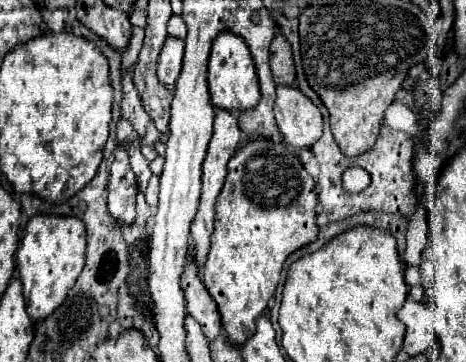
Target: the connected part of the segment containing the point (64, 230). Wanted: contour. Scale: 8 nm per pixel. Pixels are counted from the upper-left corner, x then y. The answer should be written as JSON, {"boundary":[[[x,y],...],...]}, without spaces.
{"boundary":[[[34,216],[28,222],[16,252],[16,268],[22,280],[26,312],[30,320],[44,320],[66,300],[68,290],[76,284],[76,278],[84,268],[84,252],[86,232],[82,220],[62,216]]]}

